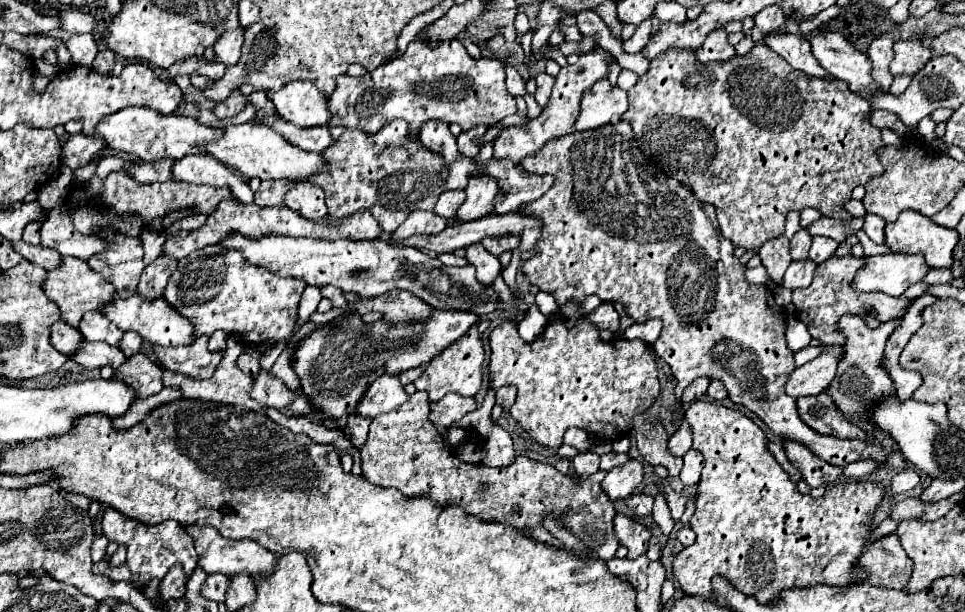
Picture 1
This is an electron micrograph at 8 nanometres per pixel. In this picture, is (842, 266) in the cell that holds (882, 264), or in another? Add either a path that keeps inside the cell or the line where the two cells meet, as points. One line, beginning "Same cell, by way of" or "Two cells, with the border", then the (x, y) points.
Two cells, with the border (866, 257), (866, 265), (856, 274), (852, 286), (857, 288), (857, 291), (862, 292), (881, 292), (891, 297), (903, 295)

